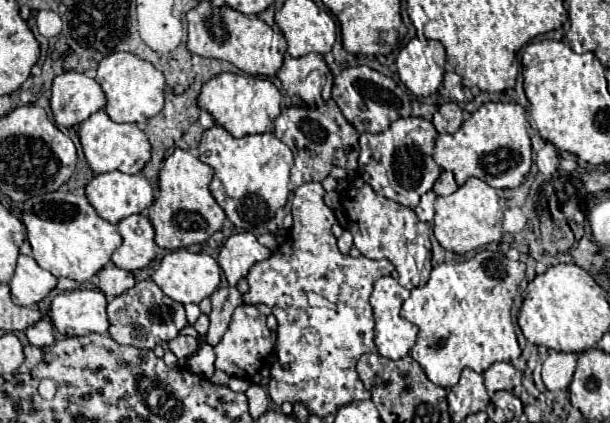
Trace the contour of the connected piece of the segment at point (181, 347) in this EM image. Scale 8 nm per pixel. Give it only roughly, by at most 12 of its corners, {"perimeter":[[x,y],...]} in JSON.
{"perimeter":[[176,336],[168,346],[182,358],[196,352],[196,338]]}

